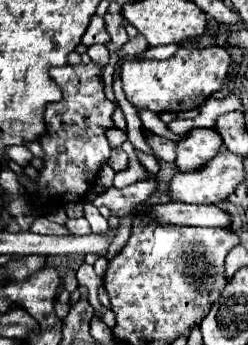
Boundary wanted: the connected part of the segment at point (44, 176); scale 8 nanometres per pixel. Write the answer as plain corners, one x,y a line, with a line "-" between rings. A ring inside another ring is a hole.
94,63
62,65
50,71
52,79
62,79
62,101
46,105
44,121
48,127
46,133
38,139
44,151
44,167
34,179
36,195
32,197
32,203
36,203
36,207
40,209
56,203
48,201
48,197
60,197
62,205
76,203
94,185
98,169
110,157
110,145
104,137
104,129
112,125
114,103
108,101
104,95
104,87
98,81
100,73
102,71

